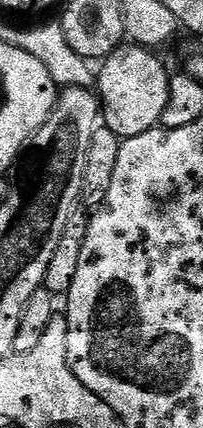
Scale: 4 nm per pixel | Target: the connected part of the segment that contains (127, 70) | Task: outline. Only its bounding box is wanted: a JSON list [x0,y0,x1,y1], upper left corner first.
[97,42,171,141]

